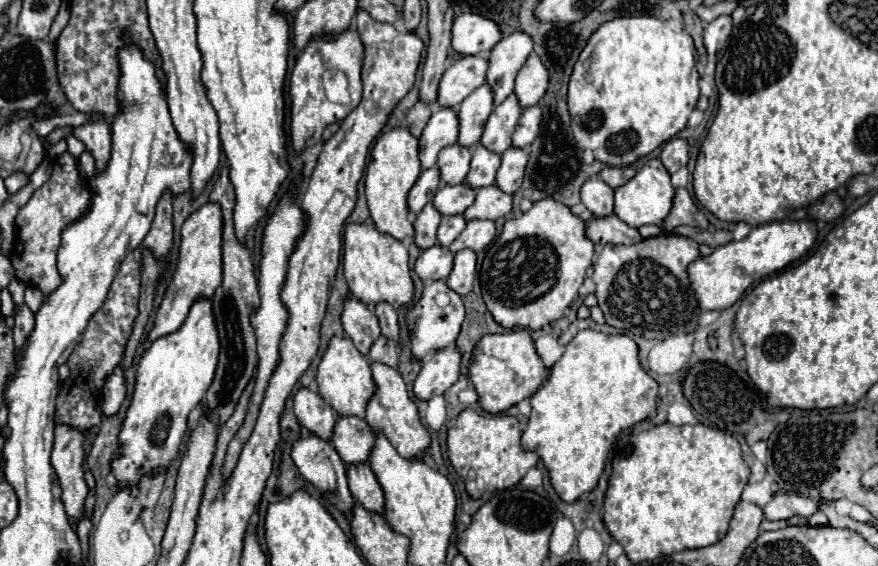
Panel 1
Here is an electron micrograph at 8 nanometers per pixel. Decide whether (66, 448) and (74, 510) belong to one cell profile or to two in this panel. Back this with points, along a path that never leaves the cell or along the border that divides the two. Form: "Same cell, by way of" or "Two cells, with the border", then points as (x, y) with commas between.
Same cell, by way of (64, 479)

